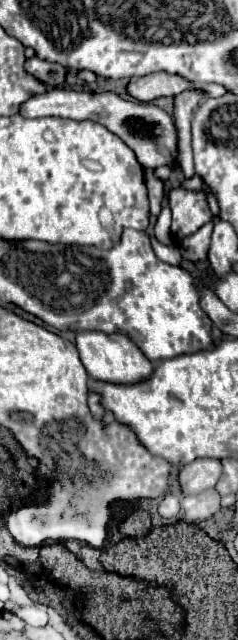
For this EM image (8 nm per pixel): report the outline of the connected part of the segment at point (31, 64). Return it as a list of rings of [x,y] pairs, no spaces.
[[[37,56],[27,58],[25,62],[25,70],[35,76],[39,82],[43,82],[47,88],[59,88],[65,78],[67,78],[67,70],[61,64],[53,64],[53,62],[45,62]]]

